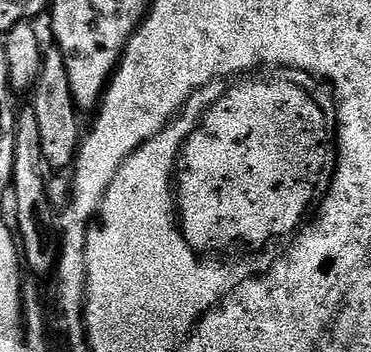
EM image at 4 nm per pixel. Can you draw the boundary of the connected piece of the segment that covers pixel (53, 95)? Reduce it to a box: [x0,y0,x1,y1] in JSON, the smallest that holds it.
[29,43,81,170]

